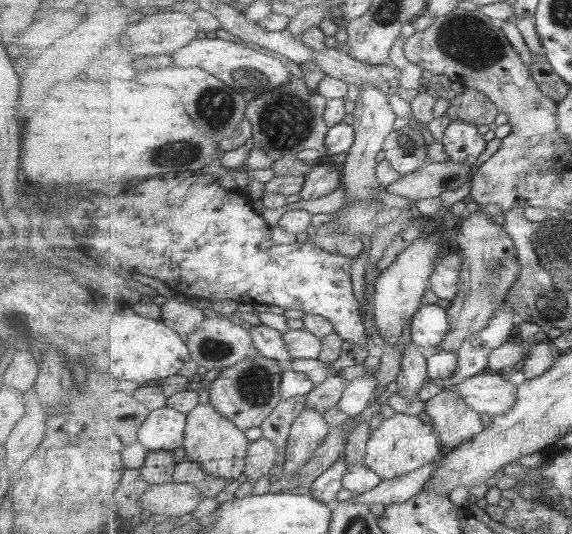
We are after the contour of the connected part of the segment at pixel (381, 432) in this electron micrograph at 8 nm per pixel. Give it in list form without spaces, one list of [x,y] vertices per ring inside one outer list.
[[[407,412],[395,413],[392,417],[383,419],[372,431],[366,446],[367,456],[363,460],[363,465],[374,470],[385,481],[410,474],[436,462],[445,451],[441,445],[440,435],[435,436],[434,430],[431,423],[423,422],[417,415]]]

